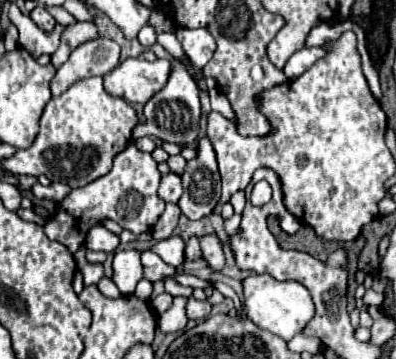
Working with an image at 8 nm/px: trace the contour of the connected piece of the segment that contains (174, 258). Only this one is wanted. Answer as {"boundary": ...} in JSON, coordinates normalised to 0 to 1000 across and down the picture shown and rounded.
{"boundary":[[[432,657],[407,669],[381,696],[402,708],[414,730],[439,744],[449,744],[465,727],[467,677],[457,660]]]}

